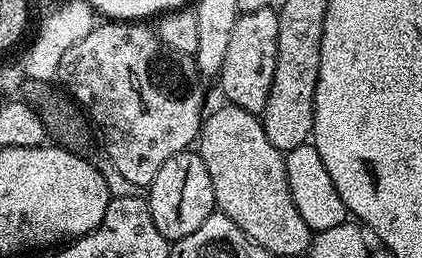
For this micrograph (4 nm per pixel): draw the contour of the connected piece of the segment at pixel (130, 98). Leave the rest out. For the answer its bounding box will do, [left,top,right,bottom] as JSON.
[58,22,205,189]

